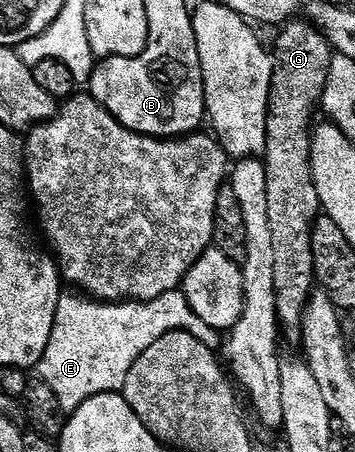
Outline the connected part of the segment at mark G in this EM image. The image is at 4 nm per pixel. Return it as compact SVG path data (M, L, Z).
M309 20L285 22L280 32L282 34L278 42L274 47L272 45L274 74L267 105L264 164L268 175L268 224L272 230L272 279L276 287L276 315L281 336L298 343L302 339L302 316L316 285L312 227L322 208L316 195L316 183L312 179L310 134L315 120L314 105L316 109L322 100L335 52L321 29Z

